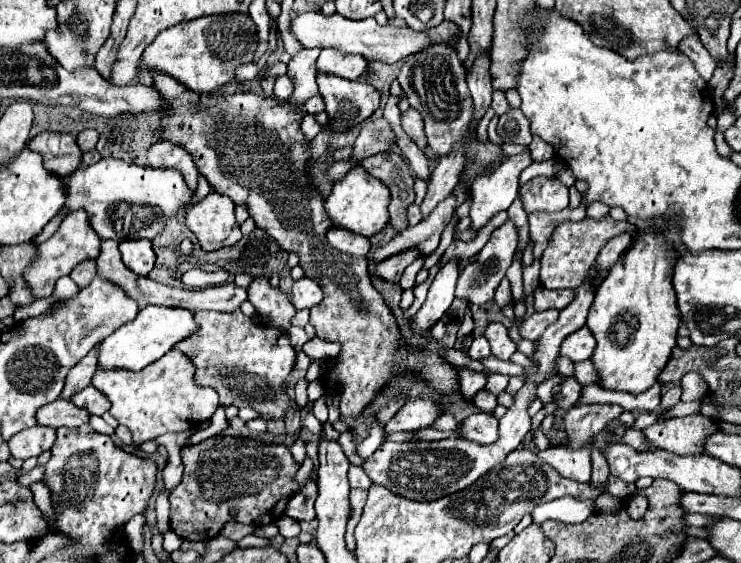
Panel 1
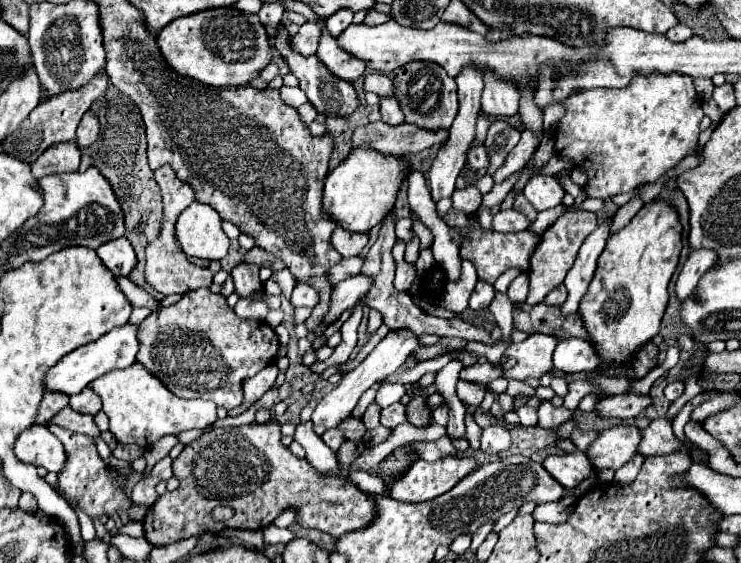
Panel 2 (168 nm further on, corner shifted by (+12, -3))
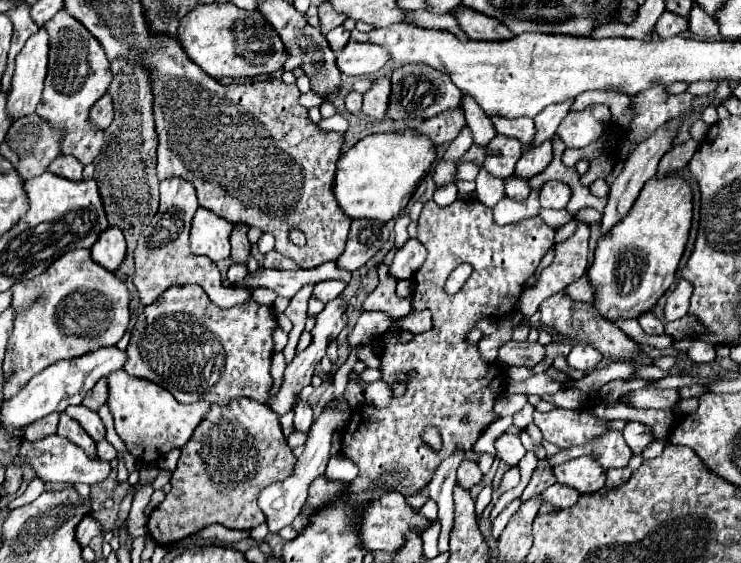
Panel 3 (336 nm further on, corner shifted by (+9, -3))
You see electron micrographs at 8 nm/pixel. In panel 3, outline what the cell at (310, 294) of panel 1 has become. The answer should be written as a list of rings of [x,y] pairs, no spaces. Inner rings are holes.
[[[325,280],[325,282],[315,284],[313,294],[315,294],[319,300],[329,302],[329,300],[337,298],[337,296],[345,290],[345,286],[347,286],[347,282],[341,282],[341,280]]]

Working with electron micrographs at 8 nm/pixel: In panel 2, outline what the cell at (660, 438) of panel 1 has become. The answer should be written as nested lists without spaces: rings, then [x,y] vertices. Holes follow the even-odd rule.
[[[614,426],[602,430],[600,436],[586,450],[596,470],[622,468],[636,452],[642,440],[642,432],[636,426]]]

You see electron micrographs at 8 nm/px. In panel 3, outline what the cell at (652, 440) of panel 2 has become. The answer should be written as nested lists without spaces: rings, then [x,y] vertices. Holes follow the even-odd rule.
[[[627,422],[625,430],[623,430],[623,438],[633,454],[641,454],[647,448],[647,444],[653,442],[651,430],[639,422]]]

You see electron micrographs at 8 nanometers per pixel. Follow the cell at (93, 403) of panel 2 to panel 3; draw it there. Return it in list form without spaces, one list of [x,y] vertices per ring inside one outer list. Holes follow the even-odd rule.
[[[101,378],[91,392],[87,392],[87,398],[83,398],[83,406],[87,406],[89,410],[97,410],[99,406],[103,406],[107,402],[107,378]]]

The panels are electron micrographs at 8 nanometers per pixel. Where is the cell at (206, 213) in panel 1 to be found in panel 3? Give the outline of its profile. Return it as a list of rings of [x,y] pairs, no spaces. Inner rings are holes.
[[[199,208],[191,228],[191,250],[197,256],[211,258],[213,262],[229,258],[231,226],[231,222],[219,218],[217,214],[211,214],[211,210]]]

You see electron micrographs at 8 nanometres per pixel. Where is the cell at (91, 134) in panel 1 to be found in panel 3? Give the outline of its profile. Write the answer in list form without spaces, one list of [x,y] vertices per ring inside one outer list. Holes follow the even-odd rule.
[[[105,94],[103,98],[99,98],[99,102],[95,102],[93,110],[91,110],[91,120],[101,128],[105,130],[111,120],[113,120],[113,100],[109,94]]]

